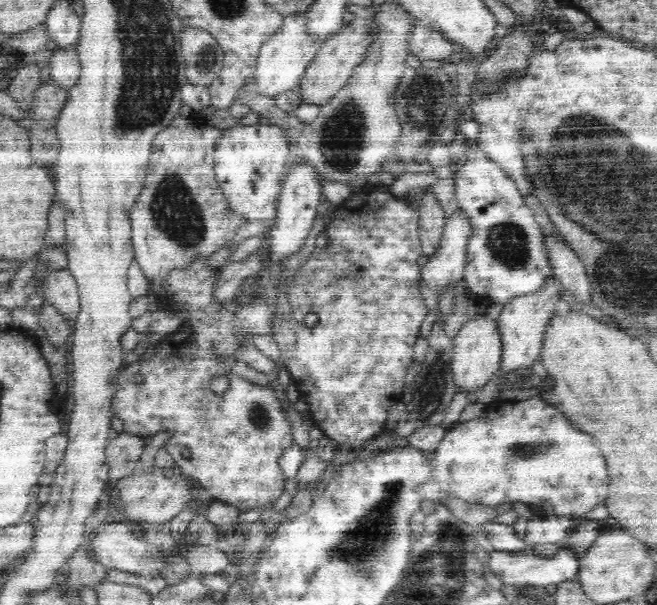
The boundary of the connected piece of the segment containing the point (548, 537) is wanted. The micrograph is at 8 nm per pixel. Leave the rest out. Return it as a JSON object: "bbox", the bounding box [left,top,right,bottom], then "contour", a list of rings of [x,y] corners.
{"bbox":[524,515,583,551],"contour":[[[550,515],[539,520],[532,518],[527,526],[524,543],[527,551],[538,544],[563,544],[565,538],[571,534],[583,519]]]}

